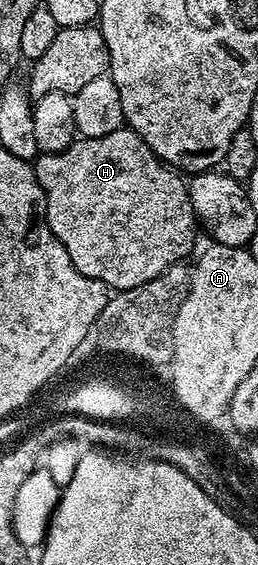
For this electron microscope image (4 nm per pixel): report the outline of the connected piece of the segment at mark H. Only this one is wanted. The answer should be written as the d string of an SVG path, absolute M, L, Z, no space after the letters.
M121 128L99 138L79 137L66 150L60 151L58 154L39 153L34 158L32 165L38 177L40 188L46 197L46 223L48 224L48 228L56 236L56 240L60 240L60 244L64 244L68 256L72 260L72 264L84 276L100 280L114 292L131 290L140 284L148 284L148 280L160 276L160 272L164 272L167 266L179 265L179 263L186 260L186 257L189 256L190 249L194 246L196 219L187 190L187 179L177 169L163 164L152 152L152 148L148 148L148 144L144 144L144 140L136 131L129 128Z

